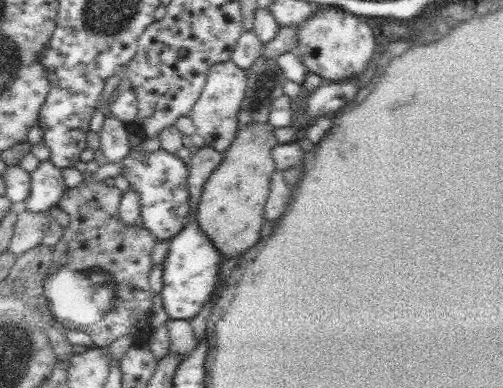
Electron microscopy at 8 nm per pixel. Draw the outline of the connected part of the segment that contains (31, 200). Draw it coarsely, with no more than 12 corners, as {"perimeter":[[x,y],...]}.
{"perimeter":[[40,162],[30,177],[28,211],[45,212],[68,189],[62,169]]}

